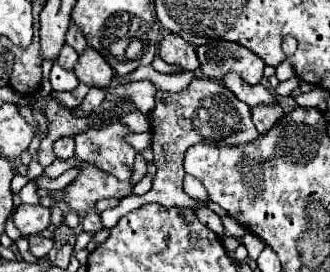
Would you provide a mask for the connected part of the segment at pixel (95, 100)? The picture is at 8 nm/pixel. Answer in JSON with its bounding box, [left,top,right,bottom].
[75,87,105,117]

